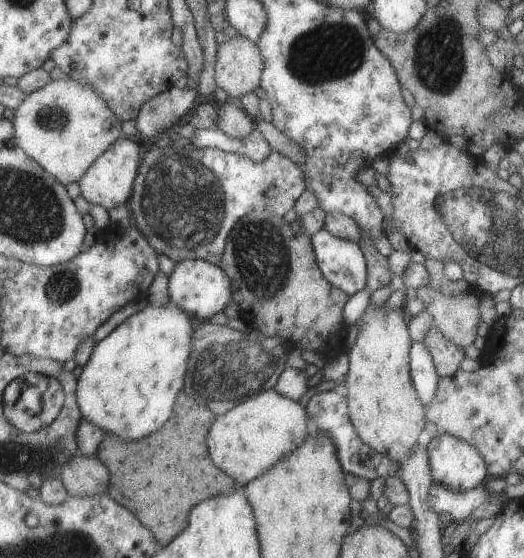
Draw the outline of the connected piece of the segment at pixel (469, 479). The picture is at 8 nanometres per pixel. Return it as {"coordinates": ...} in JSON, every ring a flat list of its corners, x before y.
{"coordinates":[[440,432,426,449,433,482,455,492,465,492,486,483,488,468,474,446]]}

